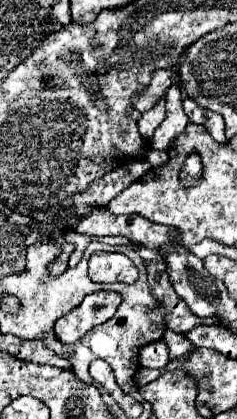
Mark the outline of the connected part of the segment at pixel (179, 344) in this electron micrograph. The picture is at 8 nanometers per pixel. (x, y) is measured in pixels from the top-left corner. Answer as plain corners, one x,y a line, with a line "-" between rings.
165,328
163,332
165,332
165,334
163,334
163,340
165,340
165,342
167,342
167,346
169,346
169,356
171,356
171,358
185,356
187,352
191,352
191,350
193,350
191,342
189,342
183,334
171,332
169,328

